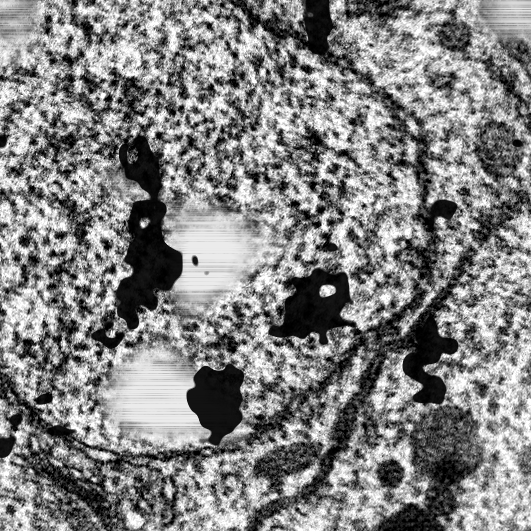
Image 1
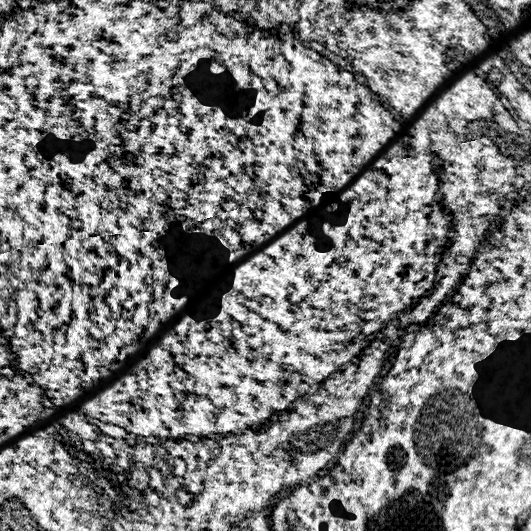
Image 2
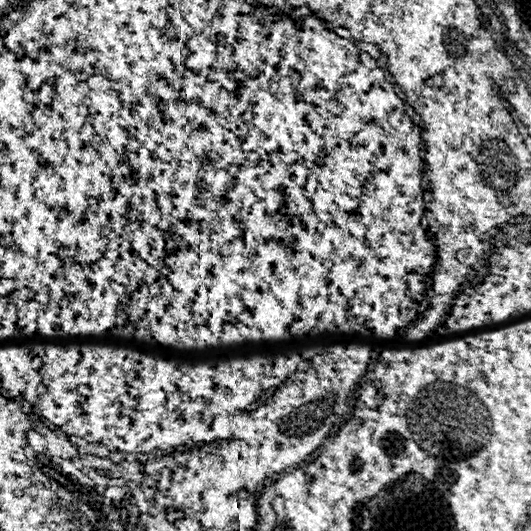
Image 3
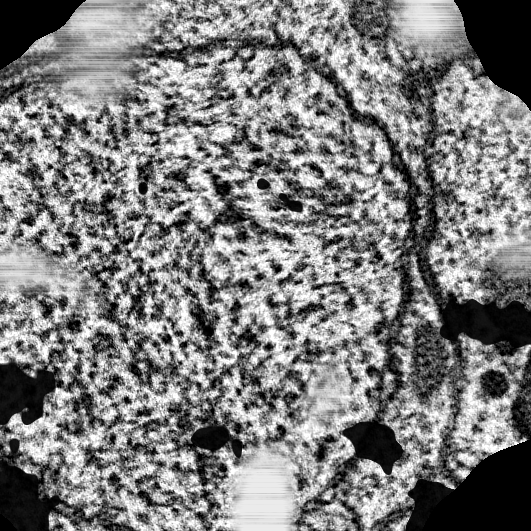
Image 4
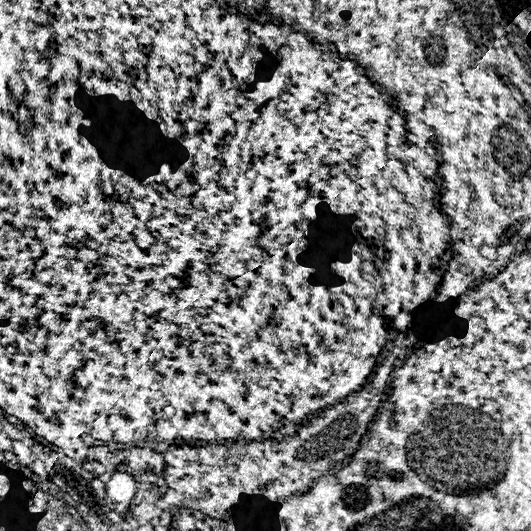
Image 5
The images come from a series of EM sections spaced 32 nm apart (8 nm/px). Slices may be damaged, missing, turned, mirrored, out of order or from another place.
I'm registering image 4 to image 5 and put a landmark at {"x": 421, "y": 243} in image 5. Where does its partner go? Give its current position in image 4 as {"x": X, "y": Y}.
{"x": 373, "y": 161}

